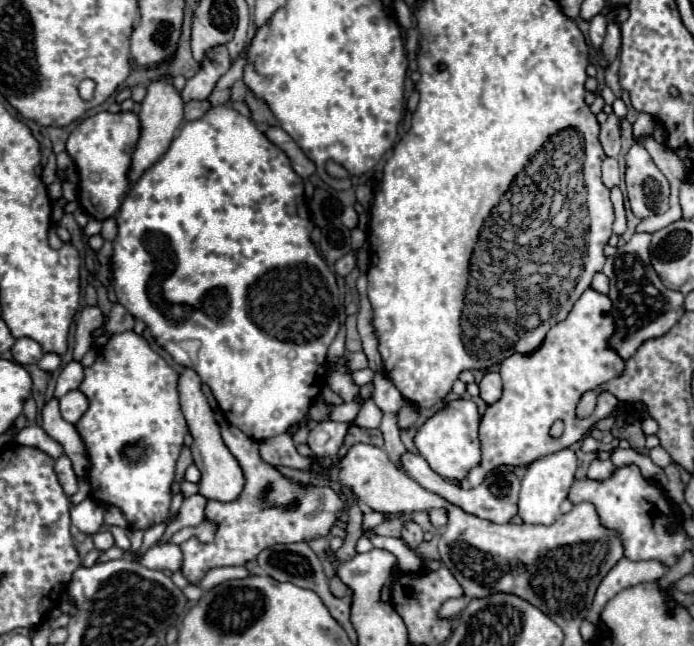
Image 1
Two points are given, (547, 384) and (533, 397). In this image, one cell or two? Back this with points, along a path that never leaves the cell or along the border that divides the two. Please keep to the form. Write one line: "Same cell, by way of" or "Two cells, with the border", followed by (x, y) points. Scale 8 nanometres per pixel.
Same cell, by way of (538, 389)

